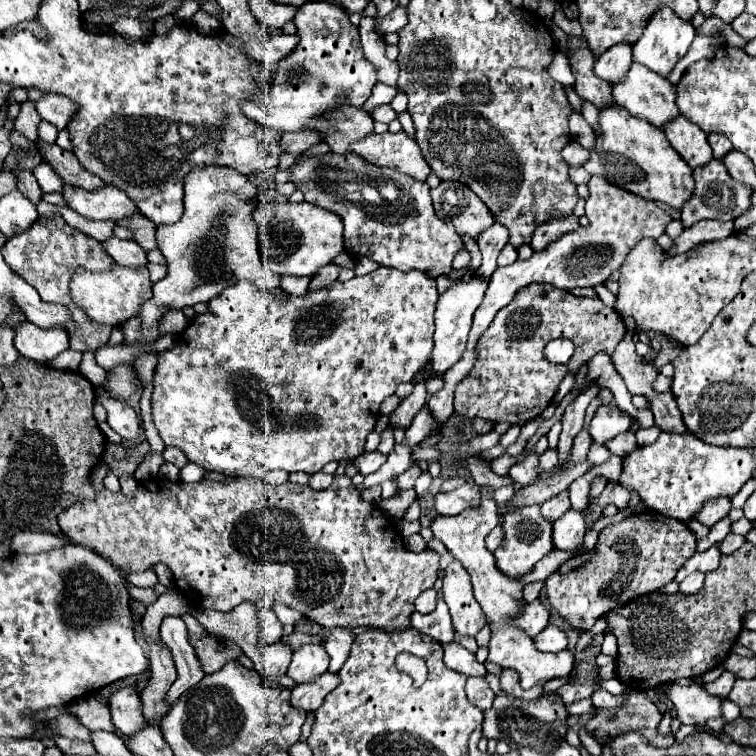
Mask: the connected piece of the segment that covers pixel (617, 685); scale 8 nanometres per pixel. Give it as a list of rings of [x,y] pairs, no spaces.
[[[596,676],[596,682],[602,686],[602,688],[606,688],[610,694],[622,694],[624,690],[626,690],[626,686],[618,680],[618,678],[612,678],[612,680],[604,680],[604,678],[600,678],[600,676]]]

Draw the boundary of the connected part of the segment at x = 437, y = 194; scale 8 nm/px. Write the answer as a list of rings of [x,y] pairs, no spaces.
[[[440,182],[438,188],[430,190],[436,216],[448,224],[452,224],[458,236],[470,236],[478,240],[478,236],[494,224],[490,210],[466,184],[458,182]]]

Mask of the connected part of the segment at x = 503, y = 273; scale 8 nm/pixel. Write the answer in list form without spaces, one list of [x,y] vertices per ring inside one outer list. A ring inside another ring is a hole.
[[[592,176],[592,180],[588,182],[588,188],[590,188],[590,198],[586,200],[586,216],[590,220],[588,228],[578,228],[576,232],[562,236],[560,240],[550,244],[544,252],[532,254],[530,260],[522,260],[522,262],[516,260],[510,266],[496,268],[496,272],[488,284],[488,290],[484,294],[484,300],[474,314],[474,324],[470,330],[468,346],[466,346],[466,352],[462,354],[464,358],[456,364],[456,368],[452,368],[450,372],[446,372],[446,376],[442,376],[444,388],[440,392],[432,394],[426,402],[426,406],[430,408],[432,420],[434,420],[434,428],[432,428],[430,436],[438,434],[444,428],[444,424],[450,420],[450,416],[454,414],[454,404],[452,404],[454,384],[458,384],[458,380],[462,380],[462,376],[466,376],[466,372],[474,366],[474,344],[478,342],[478,336],[490,326],[496,312],[512,302],[514,294],[520,288],[524,288],[532,282],[552,284],[562,290],[584,288],[584,286],[592,288],[596,284],[602,284],[614,270],[618,270],[624,264],[632,246],[636,246],[642,238],[658,238],[660,234],[664,234],[664,228],[672,220],[662,208],[658,208],[656,202],[646,200],[642,196],[634,196],[632,192],[626,192],[624,188],[610,184],[602,176]]]

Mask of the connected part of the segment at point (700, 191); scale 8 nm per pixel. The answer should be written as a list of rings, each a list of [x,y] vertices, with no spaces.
[[[712,160],[706,164],[706,168],[696,168],[694,170],[694,180],[696,180],[696,190],[692,200],[688,200],[686,208],[682,208],[682,226],[690,228],[700,220],[736,220],[740,214],[744,214],[752,202],[752,188],[734,180],[726,166],[720,160]]]

